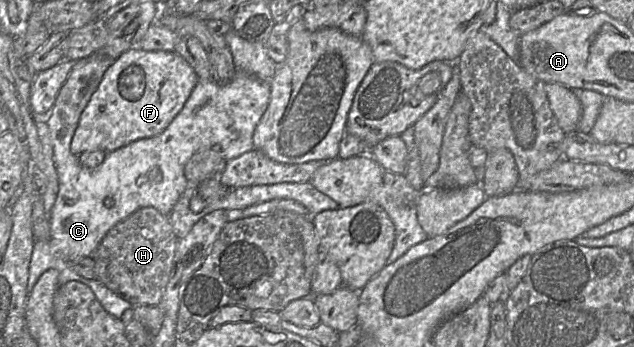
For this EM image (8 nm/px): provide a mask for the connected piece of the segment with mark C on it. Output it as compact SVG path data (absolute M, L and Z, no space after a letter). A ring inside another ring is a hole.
M92 54L86 58L74 61L75 63L65 83L56 96L53 108L46 116L58 175L59 191L50 212L51 237L49 240L35 240L34 242L29 264L27 293L29 295L39 277L46 270L53 268L59 272L58 287L68 281L78 281L87 285L93 291L103 308L109 314L121 319L123 312L134 306L114 293L99 280L87 279L76 273L68 266L69 259L83 257L92 257L94 259L94 251L106 233L118 222L140 208L154 207L162 214L169 215L187 187L188 180L184 175L184 167L194 153L213 149L228 161L254 149L252 137L270 101L270 81L262 81L238 70L236 70L232 80L226 84L218 84L212 79L198 80L181 111L162 133L135 140L126 146L107 152L104 161L98 167L89 169L80 164L78 156L71 152L70 144L82 111L98 88L106 70L115 60L104 54ZM152 168L159 168L161 170L162 180L160 182L148 179L148 173Z

